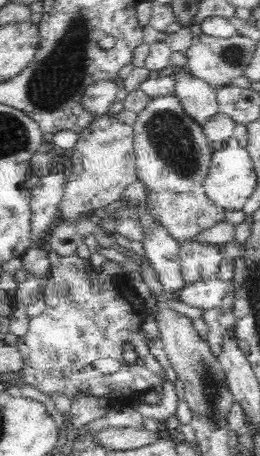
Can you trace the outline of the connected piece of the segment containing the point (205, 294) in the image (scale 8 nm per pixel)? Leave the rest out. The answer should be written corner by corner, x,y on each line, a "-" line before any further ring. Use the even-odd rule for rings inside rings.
210,278
209,280
198,280
184,287
180,291
180,300
189,306
209,310
221,306
222,299
228,294
225,281

